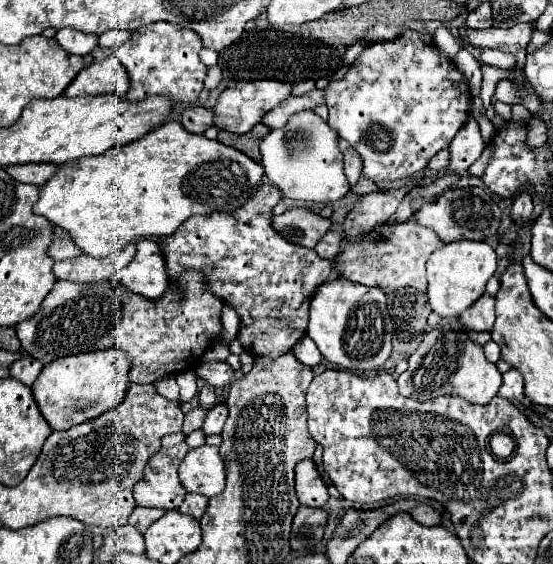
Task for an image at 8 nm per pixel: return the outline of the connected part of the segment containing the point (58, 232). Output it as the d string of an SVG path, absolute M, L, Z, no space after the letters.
M55 228L55 240L53 240L53 244L49 246L47 252L55 260L69 260L69 258L75 258L75 256L83 254L81 248L69 236L69 232L65 232L63 228Z

